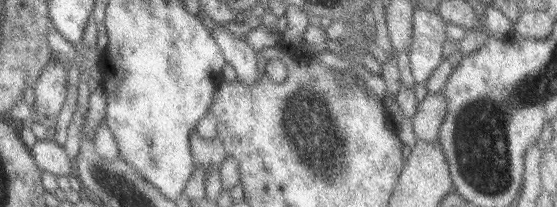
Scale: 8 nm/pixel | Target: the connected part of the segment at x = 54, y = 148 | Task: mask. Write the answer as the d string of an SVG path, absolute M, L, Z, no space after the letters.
M53 139L37 140L28 149L36 168L40 172L49 172L55 177L73 175L72 160L67 157L63 147Z

